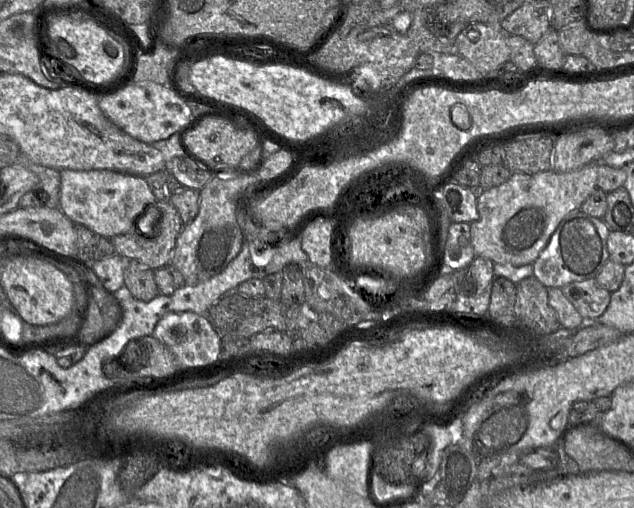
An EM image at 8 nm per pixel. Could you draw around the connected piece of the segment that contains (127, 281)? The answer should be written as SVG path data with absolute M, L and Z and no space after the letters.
M130 260L124 272L124 286L140 301L149 302L160 294L154 270L146 264Z

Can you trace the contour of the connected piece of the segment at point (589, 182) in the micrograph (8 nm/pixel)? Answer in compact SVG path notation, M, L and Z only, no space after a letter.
M593 162L565 173L552 169L534 174L513 172L501 185L484 190L477 197L479 218L470 223L475 256L500 264L533 264L564 217L579 210L597 188L598 166Z

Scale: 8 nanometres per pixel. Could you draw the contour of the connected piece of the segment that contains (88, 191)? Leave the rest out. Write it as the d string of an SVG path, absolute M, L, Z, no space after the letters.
M64 169L60 170L60 198L59 198L59 209L74 223L80 224L98 236L103 236L107 238L113 238L114 236L123 235L130 232L133 224L137 222L139 215L146 208L146 206L151 206L154 204L157 199L152 193L150 187L148 186L145 179L141 179L141 176L133 176L126 173L116 172L112 170L87 170L87 171L78 171L78 170L69 170Z

